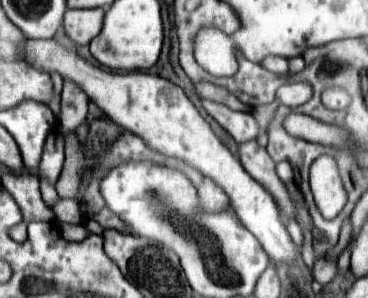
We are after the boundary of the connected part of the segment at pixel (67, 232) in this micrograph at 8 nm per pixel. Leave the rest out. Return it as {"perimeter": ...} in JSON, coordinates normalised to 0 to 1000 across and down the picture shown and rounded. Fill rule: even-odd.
{"perimeter":[[[160,748],[160,775],[166,775],[166,789],[182,809],[220,809],[220,802],[231,802],[242,789],[231,755],[177,755],[177,748]]]}

